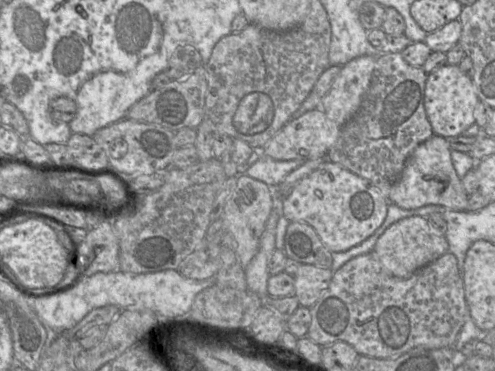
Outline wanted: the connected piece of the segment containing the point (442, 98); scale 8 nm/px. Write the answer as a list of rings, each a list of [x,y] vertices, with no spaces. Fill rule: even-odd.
[[[446,64],[428,74],[425,84],[424,107],[435,135],[446,139],[462,136],[462,133],[475,123],[474,109],[479,101],[472,78],[462,72],[458,65]]]

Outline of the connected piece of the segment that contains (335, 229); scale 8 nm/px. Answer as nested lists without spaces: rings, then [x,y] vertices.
[[[331,161],[320,164],[282,197],[283,216],[312,226],[332,253],[349,250],[370,237],[384,222],[389,205],[370,181]]]

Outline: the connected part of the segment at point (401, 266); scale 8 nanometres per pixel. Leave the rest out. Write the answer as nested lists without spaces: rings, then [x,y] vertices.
[[[411,216],[390,225],[370,253],[386,273],[398,278],[408,278],[448,251],[449,244],[445,235],[436,232],[426,217]]]

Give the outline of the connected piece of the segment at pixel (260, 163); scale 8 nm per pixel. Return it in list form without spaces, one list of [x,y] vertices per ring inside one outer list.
[[[263,155],[249,167],[245,175],[260,180],[274,189],[282,183],[286,175],[297,169],[305,161],[307,160],[275,160]]]

